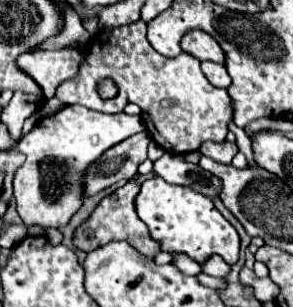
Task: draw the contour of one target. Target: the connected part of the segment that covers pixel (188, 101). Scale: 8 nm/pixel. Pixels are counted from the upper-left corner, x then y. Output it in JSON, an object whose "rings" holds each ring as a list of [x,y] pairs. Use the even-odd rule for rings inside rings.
{"rings":[[[140,19],[126,27],[102,29],[88,43],[86,57],[78,73],[60,83],[56,97],[66,105],[84,105],[102,113],[118,113],[120,103],[136,103],[142,109],[142,119],[148,121],[148,133],[168,153],[196,151],[204,141],[224,141],[228,121],[232,121],[232,105],[226,89],[218,89],[206,81],[200,71],[200,61],[188,53],[164,57],[154,51],[146,39],[146,23]],[[112,77],[118,85],[114,99],[102,99],[96,91],[100,79]]]}

